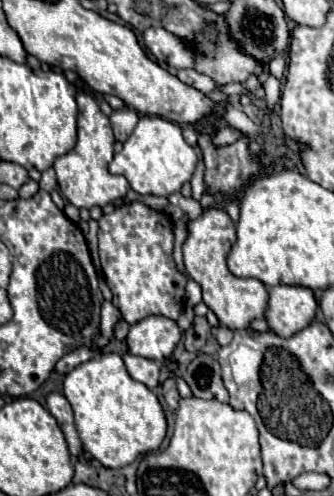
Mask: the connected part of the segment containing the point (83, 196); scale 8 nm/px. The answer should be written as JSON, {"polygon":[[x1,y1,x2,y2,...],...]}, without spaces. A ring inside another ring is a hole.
{"polygon":[[77,92,77,106,79,106,77,116,79,140,71,152,59,156,53,162,59,180,59,190,63,198,67,198,77,208,105,206,109,202,115,202,117,198,125,198,129,182,123,176,113,176,107,168,109,162,113,160,113,144,115,144,109,118,99,110,99,104,87,92]]}

